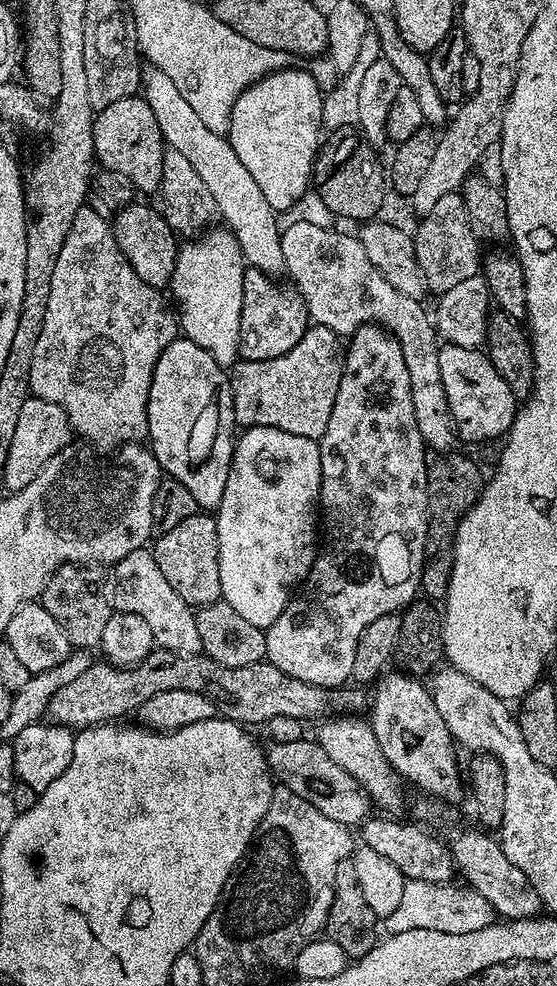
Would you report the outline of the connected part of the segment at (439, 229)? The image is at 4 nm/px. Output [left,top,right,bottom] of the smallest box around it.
[414,192,482,294]

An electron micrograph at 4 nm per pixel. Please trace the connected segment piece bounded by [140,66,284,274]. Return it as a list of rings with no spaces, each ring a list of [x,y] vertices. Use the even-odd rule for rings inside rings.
[[[145,67],[140,74],[140,92],[150,110],[154,110],[154,118],[164,136],[165,145],[180,151],[190,161],[190,166],[194,166],[203,184],[210,189],[219,219],[224,219],[221,221],[234,234],[244,255],[245,265],[269,274],[283,273],[284,259],[280,241],[282,228],[276,225],[278,214],[270,202],[266,202],[262,190],[258,190],[258,182],[254,182],[250,170],[246,170],[238,154],[234,154],[227,135],[210,130],[210,126],[206,126],[202,118],[194,114],[190,102],[178,94],[178,86],[174,86],[174,82],[170,82],[162,70]]]

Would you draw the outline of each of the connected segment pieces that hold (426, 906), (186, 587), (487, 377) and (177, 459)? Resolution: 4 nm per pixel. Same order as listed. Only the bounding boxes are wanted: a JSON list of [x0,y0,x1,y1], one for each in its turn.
[[382,880,498,936],[150,514,222,606],[438,344,518,441],[146,338,237,510]]

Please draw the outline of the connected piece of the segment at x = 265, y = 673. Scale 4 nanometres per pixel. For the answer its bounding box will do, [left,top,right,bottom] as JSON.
[45,648,370,730]

